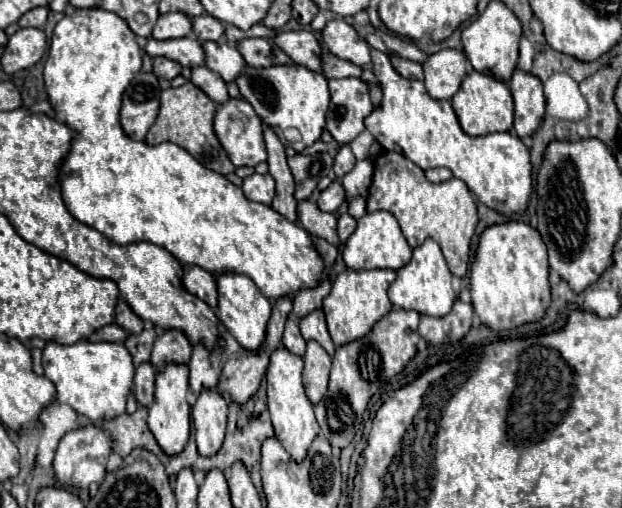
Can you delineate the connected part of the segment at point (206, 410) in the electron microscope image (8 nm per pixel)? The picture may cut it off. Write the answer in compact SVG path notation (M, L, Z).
M206 390L198 396L192 408L192 422L196 446L202 456L214 456L220 450L226 432L226 414L228 404L218 390Z

